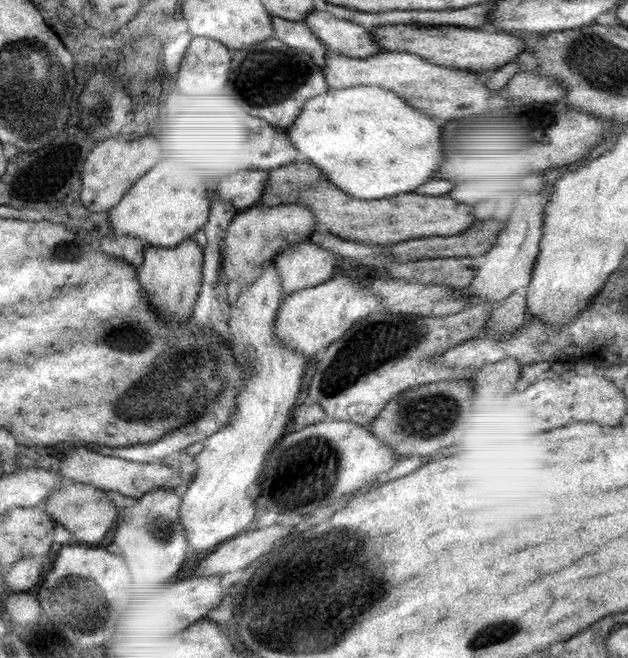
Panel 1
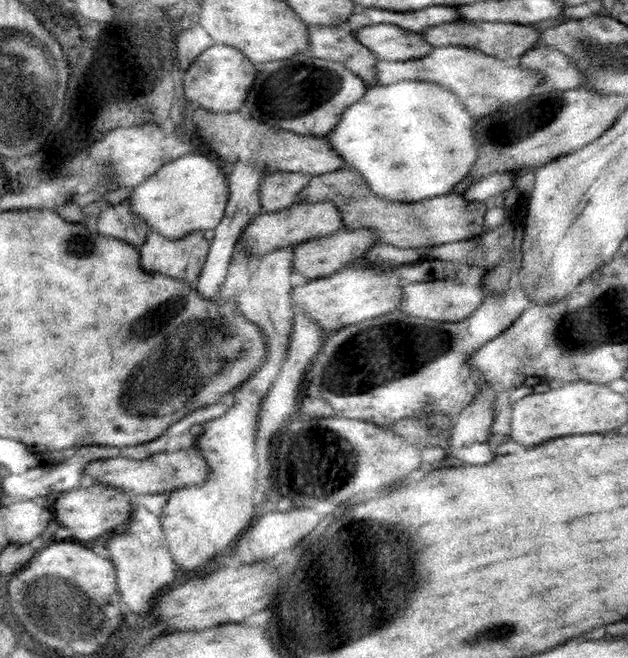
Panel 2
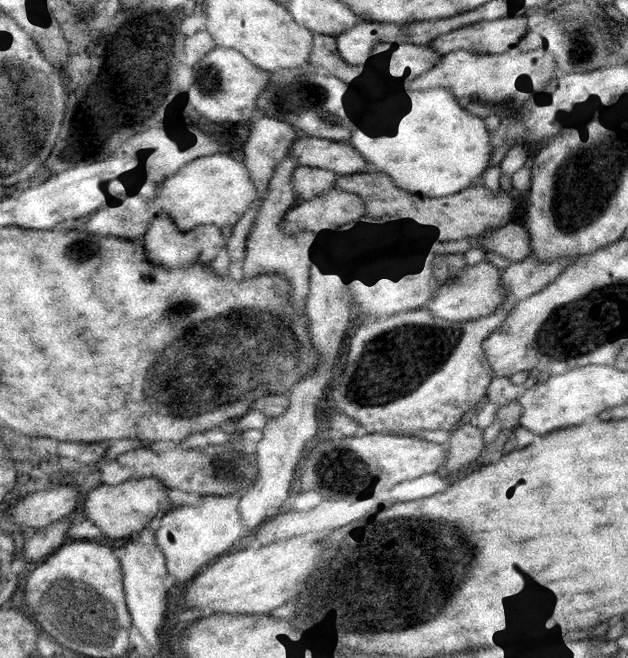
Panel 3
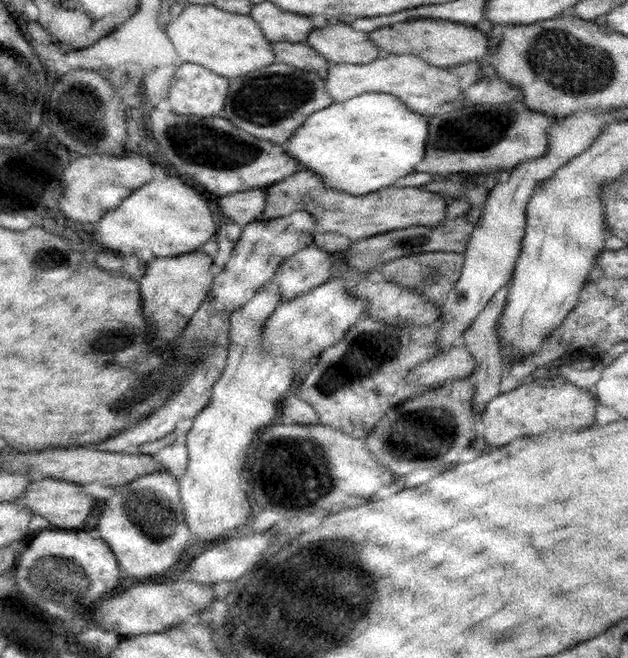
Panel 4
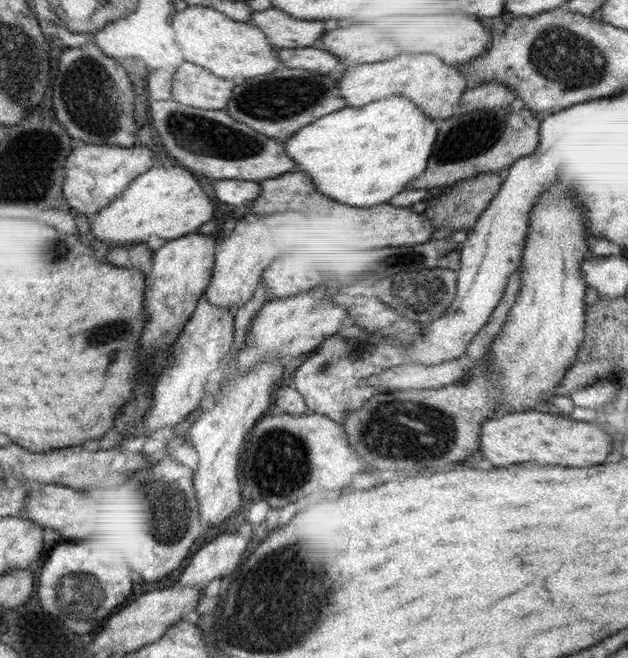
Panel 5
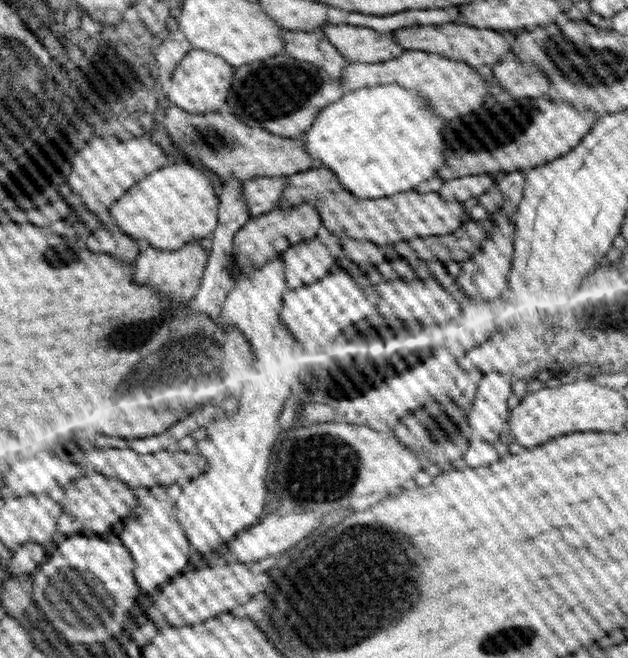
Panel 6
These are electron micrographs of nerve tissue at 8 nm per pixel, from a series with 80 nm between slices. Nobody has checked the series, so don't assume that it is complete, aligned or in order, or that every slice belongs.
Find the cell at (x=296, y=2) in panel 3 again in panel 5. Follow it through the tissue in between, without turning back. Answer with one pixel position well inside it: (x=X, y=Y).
(x=286, y=33)

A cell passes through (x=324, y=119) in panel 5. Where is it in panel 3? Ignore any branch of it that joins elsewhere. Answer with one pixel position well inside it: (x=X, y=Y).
(x=424, y=143)

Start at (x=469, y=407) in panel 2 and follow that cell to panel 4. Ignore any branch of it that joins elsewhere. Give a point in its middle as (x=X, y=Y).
(x=481, y=337)

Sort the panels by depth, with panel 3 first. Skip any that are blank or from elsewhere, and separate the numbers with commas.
3, 2, 6, 1, 4, 5

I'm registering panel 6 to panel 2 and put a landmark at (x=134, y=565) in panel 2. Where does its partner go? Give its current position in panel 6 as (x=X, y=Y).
(x=148, y=557)

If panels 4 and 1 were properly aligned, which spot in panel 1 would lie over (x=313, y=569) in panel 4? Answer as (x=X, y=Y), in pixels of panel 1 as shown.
(x=301, y=565)

